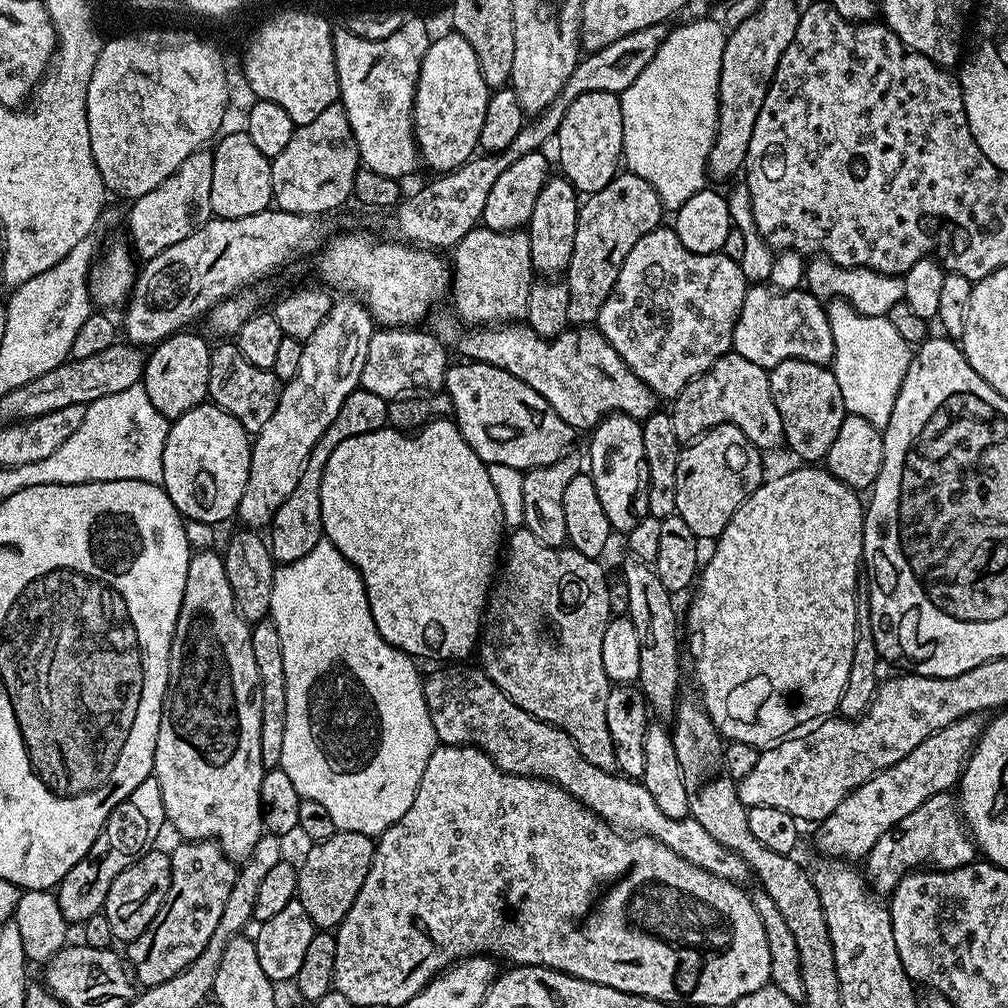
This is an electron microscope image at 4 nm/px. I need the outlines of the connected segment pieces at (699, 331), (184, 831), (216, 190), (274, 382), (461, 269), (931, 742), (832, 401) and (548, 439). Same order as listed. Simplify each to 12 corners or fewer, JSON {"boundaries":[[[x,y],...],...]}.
{"boundaries":[[[673,227],[625,258],[597,329],[657,397],[731,351],[739,261]],[[193,551],[152,771],[234,862],[265,835],[258,662],[224,557]],[[240,130],[215,141],[210,206],[229,220],[273,203],[272,165]],[[220,342],[210,354],[211,403],[249,434],[278,406],[282,381]],[[477,226],[451,249],[465,325],[523,321],[527,231]],[[964,716],[849,792],[822,821],[832,858],[868,851],[955,789],[986,727]],[[831,367],[768,372],[784,444],[823,461],[846,415]],[[453,363],[452,416],[484,463],[541,468],[578,436],[526,382]]]}

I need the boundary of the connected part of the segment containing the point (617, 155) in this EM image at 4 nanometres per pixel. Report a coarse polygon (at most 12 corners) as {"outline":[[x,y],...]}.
{"outline":[[619,95],[574,99],[554,137],[565,180],[602,190],[622,164]]}

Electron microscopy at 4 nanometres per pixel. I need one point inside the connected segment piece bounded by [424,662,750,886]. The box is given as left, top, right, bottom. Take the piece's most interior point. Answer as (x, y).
(467, 707)

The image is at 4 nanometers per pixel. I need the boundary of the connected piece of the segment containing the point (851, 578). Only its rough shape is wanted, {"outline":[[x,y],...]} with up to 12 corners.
{"outline":[[765,479],[703,561],[686,652],[725,741],[840,707],[865,501]]}

